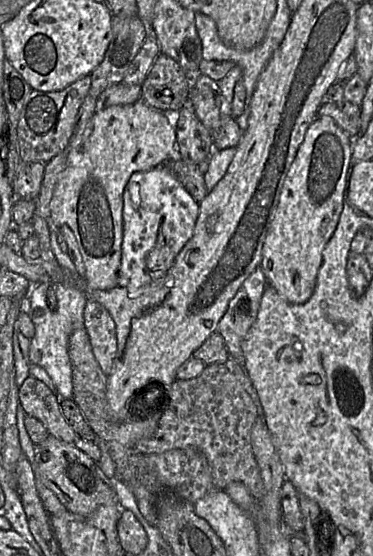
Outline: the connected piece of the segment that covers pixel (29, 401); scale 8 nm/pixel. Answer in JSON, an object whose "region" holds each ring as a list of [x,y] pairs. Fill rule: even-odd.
{"region":[[[29,376],[19,387],[19,401],[26,415],[40,420],[50,435],[72,444],[98,463],[101,458],[99,441],[80,438],[64,418],[60,397],[39,379]]]}

